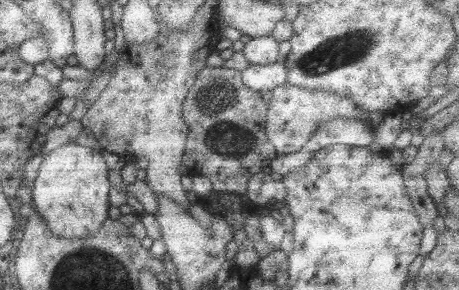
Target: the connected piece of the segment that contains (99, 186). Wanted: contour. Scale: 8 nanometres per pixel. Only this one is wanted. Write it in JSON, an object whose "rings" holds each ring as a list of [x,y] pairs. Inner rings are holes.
{"rings":[[[71,141],[43,155],[29,191],[33,209],[45,220],[53,236],[65,239],[89,236],[108,217],[108,168],[98,149]]]}

